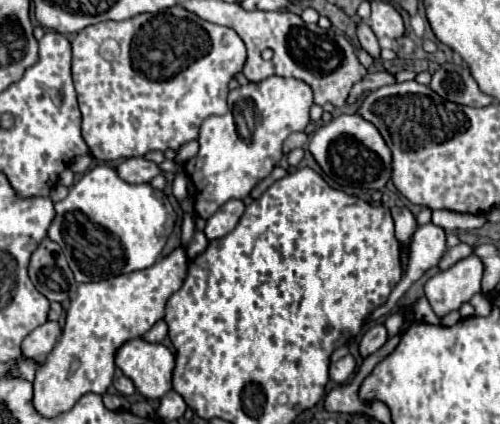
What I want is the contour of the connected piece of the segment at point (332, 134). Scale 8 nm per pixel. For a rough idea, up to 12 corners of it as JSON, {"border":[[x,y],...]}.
{"border":[[359,114],[321,126],[309,150],[343,186],[381,190],[391,150]]}

